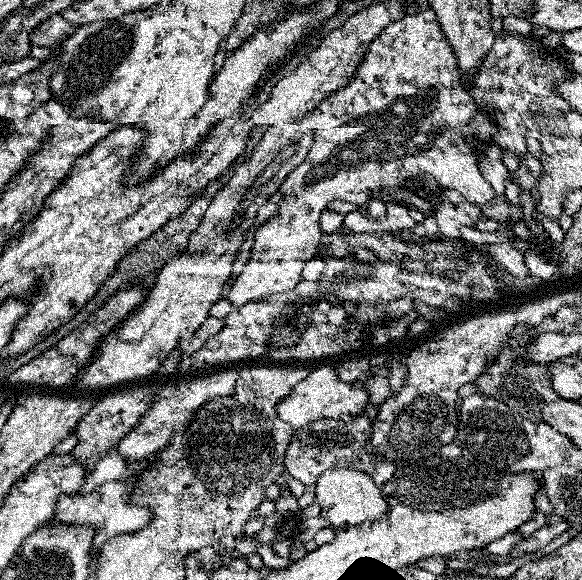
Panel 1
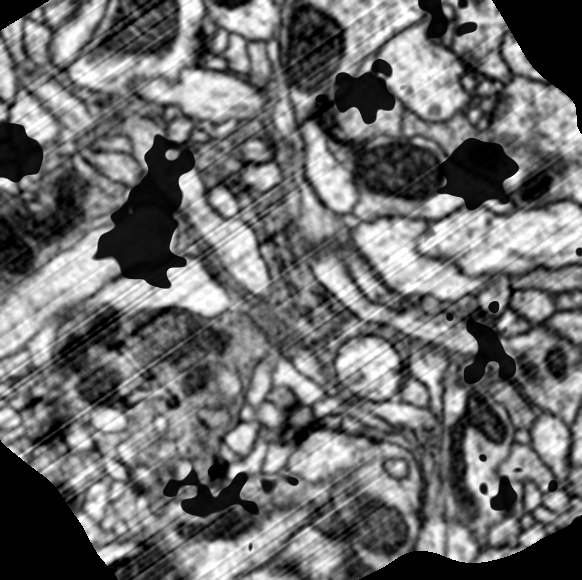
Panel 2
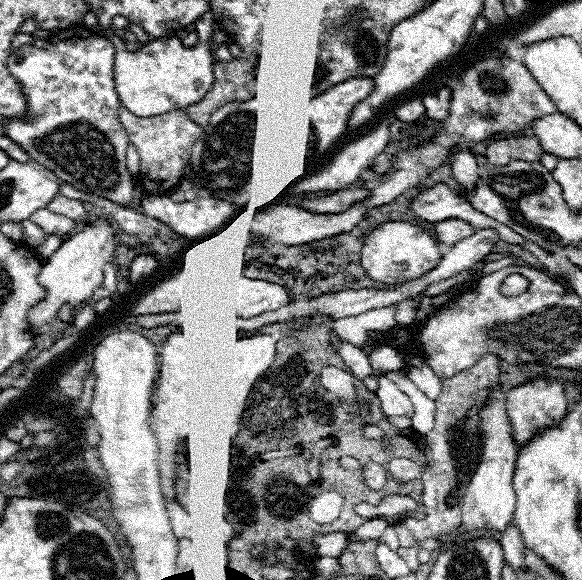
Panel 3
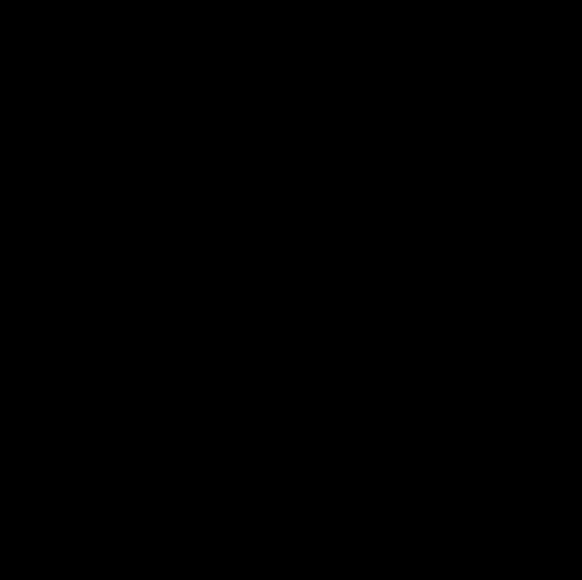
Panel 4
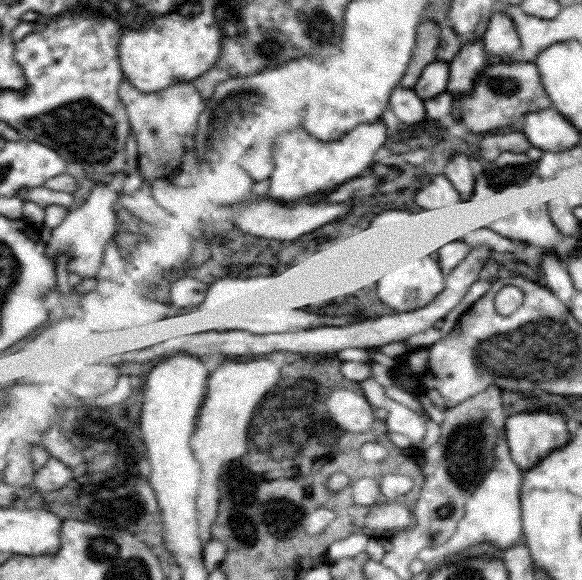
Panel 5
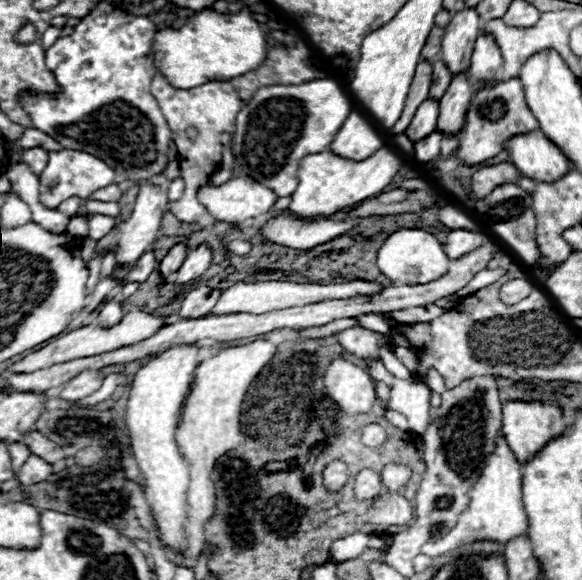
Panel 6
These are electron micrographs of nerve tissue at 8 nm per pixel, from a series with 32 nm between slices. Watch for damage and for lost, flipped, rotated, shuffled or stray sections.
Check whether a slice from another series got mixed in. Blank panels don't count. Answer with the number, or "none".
1

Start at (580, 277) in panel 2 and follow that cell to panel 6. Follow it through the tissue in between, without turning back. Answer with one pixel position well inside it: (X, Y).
(418, 91)

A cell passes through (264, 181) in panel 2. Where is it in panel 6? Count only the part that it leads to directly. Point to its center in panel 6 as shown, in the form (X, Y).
(193, 267)

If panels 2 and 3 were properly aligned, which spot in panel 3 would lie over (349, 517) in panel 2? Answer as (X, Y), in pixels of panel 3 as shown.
(527, 350)

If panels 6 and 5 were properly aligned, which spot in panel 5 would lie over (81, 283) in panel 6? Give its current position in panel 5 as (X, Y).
(51, 271)

